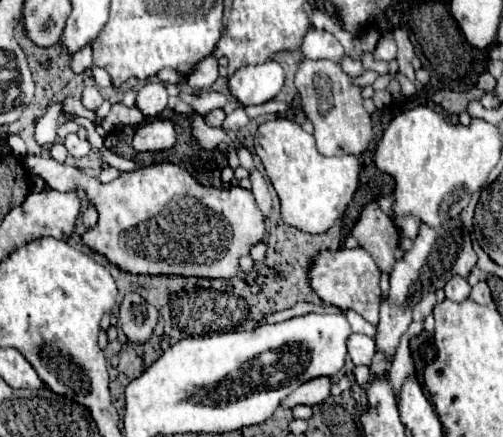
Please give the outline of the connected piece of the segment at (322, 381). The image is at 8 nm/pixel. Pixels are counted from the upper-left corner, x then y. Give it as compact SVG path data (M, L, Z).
M316 377L308 383L302 383L288 399L284 399L282 405L294 407L294 405L320 405L330 397L332 379L330 377Z

